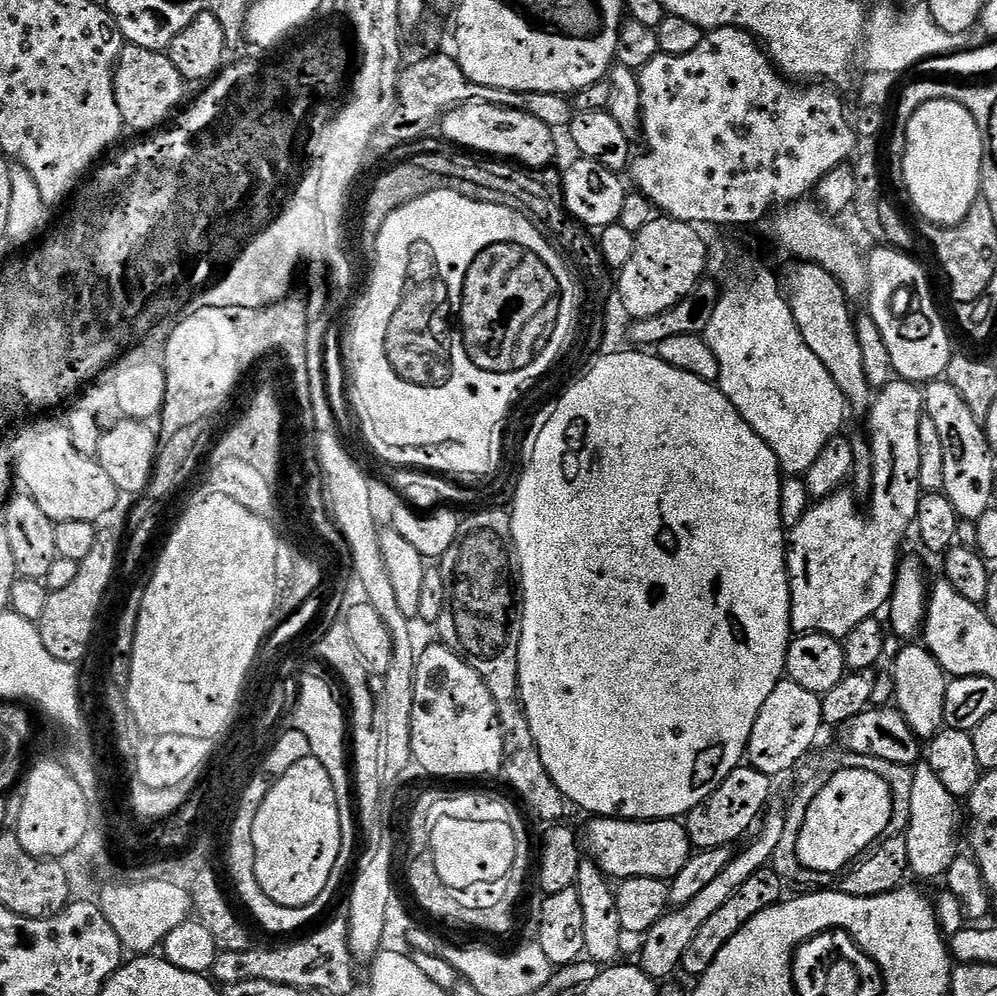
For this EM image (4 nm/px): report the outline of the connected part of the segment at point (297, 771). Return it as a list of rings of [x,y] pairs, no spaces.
[[[307,756],[302,762],[280,773],[275,784],[258,806],[258,814],[252,823],[252,869],[256,872],[258,886],[281,908],[301,908],[312,904],[326,882],[330,882],[330,870],[334,862],[342,858],[342,822],[338,822],[338,802],[334,798],[334,786],[326,768],[318,758]]]

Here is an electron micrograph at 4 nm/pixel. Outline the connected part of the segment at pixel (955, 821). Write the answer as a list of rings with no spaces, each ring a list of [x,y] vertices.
[[[920,762],[915,765],[916,781],[912,784],[912,793],[908,796],[908,812],[912,817],[908,820],[908,832],[906,831],[906,839],[908,842],[908,866],[913,873],[917,872],[920,876],[940,876],[943,877],[947,873],[950,862],[955,860],[958,855],[956,849],[956,831],[962,828],[962,808],[958,805],[957,797],[950,794],[950,790],[946,790],[946,786],[942,786],[942,782],[938,782],[938,774],[934,774],[934,770],[926,762]]]

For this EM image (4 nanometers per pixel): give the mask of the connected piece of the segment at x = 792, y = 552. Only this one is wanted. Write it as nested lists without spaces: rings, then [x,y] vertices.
[[[892,378],[884,388],[875,393],[874,399],[866,413],[868,426],[866,425],[866,433],[868,435],[869,446],[872,448],[873,456],[873,494],[870,507],[867,509],[868,517],[864,517],[861,509],[858,507],[856,500],[852,497],[851,491],[841,490],[828,496],[824,500],[817,500],[809,507],[808,513],[798,522],[798,526],[794,526],[786,536],[786,559],[788,561],[788,585],[790,586],[790,594],[792,595],[792,632],[803,634],[806,632],[821,632],[827,636],[843,638],[850,634],[850,630],[854,630],[854,626],[858,626],[858,622],[866,622],[873,619],[877,615],[876,611],[880,607],[883,609],[889,603],[892,594],[892,588],[895,586],[896,569],[898,561],[901,559],[900,543],[904,540],[904,535],[909,535],[910,529],[913,527],[916,515],[918,514],[918,502],[921,498],[920,483],[918,482],[918,430],[922,413],[924,412],[924,393],[911,380],[901,380]]]

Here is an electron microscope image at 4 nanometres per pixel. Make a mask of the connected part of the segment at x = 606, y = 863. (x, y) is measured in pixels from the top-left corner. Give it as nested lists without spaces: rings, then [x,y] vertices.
[[[597,816],[589,821],[587,855],[605,876],[616,882],[630,878],[671,881],[694,852],[687,827],[679,819],[618,820],[615,816]]]

